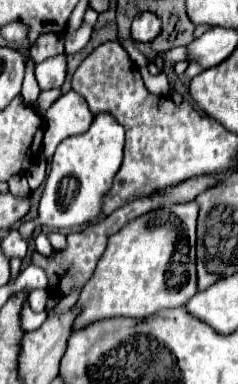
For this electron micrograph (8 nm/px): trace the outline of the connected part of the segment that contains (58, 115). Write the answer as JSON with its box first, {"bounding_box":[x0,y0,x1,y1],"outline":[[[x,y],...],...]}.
{"bounding_box":[42,92,93,160],"outline":[[[67,92],[61,98],[57,98],[43,116],[45,136],[43,136],[42,156],[49,160],[61,140],[73,134],[87,132],[91,122],[93,122],[93,114],[89,112],[85,100],[77,96],[77,92]]]}

